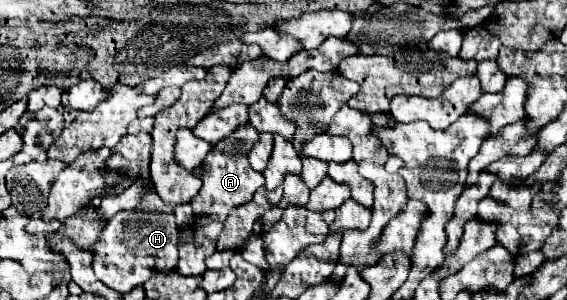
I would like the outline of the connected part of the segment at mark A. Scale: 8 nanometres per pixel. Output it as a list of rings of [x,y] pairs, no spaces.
[[[246,125],[234,131],[230,139],[214,145],[206,161],[202,163],[206,169],[206,177],[202,177],[202,187],[194,197],[194,201],[190,201],[190,207],[196,217],[212,217],[216,221],[224,221],[234,207],[248,203],[254,197],[254,193],[264,185],[262,173],[250,169],[250,163],[246,157],[248,151],[254,147],[256,139],[258,139],[256,129],[252,125]]]

